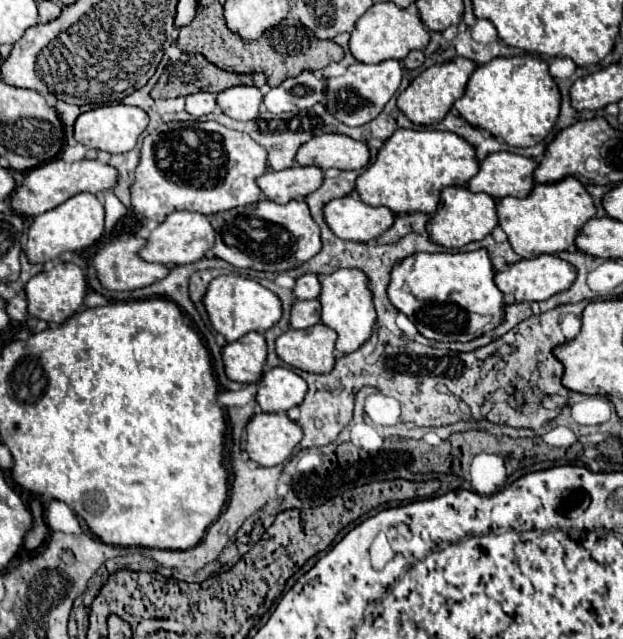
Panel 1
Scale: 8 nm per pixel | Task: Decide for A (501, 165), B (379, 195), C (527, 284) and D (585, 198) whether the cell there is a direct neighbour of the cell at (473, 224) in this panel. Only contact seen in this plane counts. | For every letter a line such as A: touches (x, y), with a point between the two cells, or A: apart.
A: touches (481, 192)
B: touches (441, 193)
C: apart
D: touches (497, 213)

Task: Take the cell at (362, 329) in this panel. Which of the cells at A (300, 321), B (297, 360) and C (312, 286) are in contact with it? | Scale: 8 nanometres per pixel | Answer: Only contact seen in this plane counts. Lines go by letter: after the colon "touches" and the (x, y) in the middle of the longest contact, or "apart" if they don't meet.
A: touches (320, 309)
B: touches (335, 332)
C: touches (320, 285)

